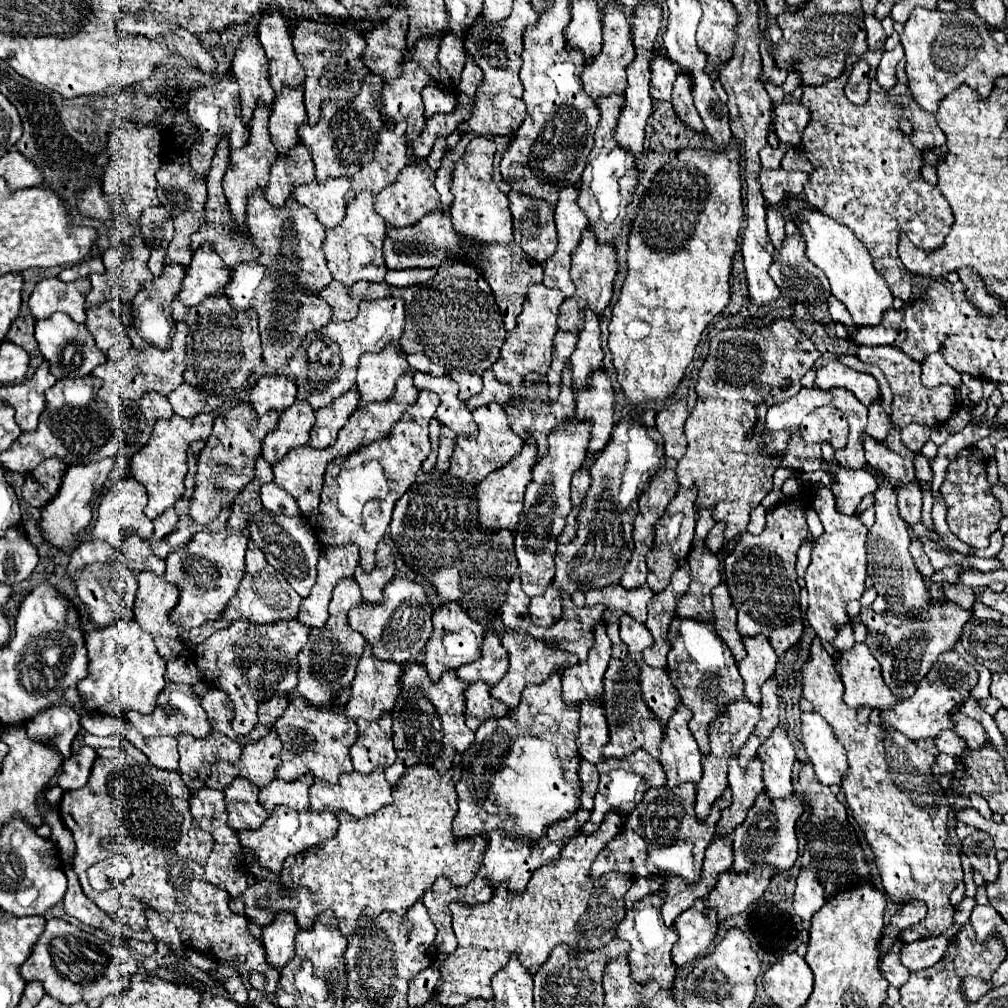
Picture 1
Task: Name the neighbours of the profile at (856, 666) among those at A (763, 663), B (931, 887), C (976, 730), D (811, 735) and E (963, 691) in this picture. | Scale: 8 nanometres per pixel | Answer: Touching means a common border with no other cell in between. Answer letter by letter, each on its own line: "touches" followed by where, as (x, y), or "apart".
A: apart
B: touches (842, 684)
C: apart
D: apart
E: touches (889, 706)

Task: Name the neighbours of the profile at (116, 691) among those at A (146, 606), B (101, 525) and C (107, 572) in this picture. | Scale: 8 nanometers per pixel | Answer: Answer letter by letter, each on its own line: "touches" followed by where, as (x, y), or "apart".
A: touches (151, 637)
B: apart
C: touches (113, 623)

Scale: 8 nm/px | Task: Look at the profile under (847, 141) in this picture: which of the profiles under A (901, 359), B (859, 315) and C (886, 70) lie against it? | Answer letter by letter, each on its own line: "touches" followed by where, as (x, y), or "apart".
A: apart
B: touches (856, 238)
C: touches (876, 79)

